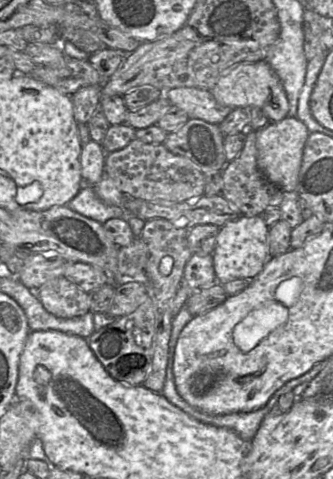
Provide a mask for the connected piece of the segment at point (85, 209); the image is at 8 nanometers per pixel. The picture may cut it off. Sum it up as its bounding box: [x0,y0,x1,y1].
[67,186,126,224]

